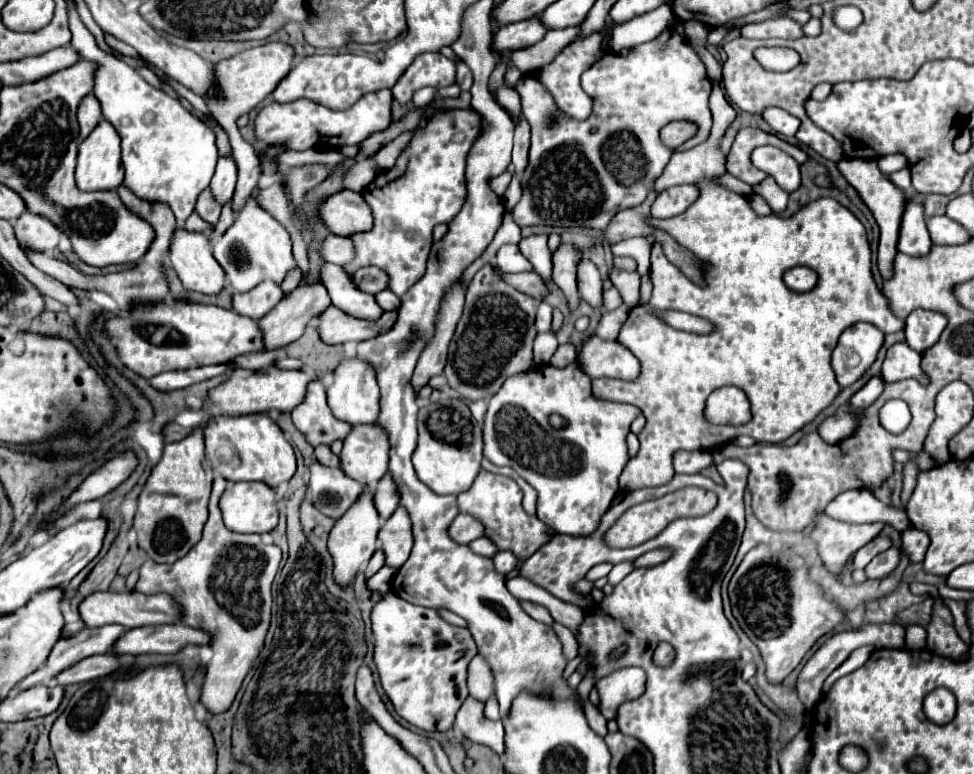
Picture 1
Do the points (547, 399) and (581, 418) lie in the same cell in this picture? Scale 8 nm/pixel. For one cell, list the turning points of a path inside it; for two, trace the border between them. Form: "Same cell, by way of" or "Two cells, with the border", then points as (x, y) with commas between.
Same cell, by way of (564, 406)

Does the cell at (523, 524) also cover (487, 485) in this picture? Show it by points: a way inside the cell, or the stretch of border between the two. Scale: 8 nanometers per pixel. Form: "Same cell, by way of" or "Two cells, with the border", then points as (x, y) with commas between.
Same cell, by way of (508, 520), (503, 503), (493, 491)

